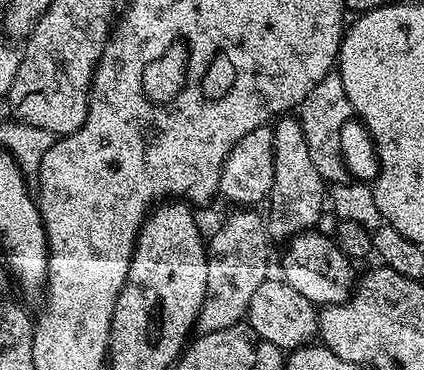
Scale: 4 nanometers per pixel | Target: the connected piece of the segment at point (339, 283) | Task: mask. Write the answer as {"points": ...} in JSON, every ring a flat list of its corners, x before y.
{"points":[[317,232,299,233,284,246,285,258,281,261,281,269,285,272,282,273,283,280,295,287,299,295,307,295,307,299,318,307,343,304,350,300,355,285,353,269,344,251,331,238]]}

